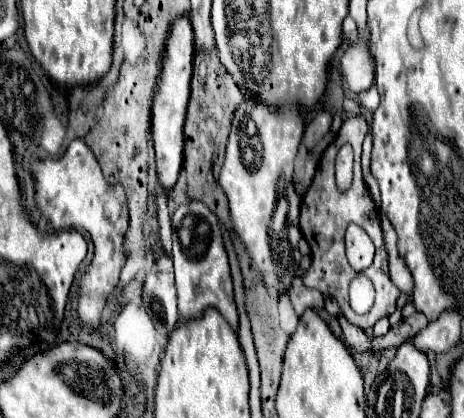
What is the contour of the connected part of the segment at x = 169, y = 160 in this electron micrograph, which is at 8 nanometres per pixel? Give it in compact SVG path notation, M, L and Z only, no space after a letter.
M178 17L172 25L170 37L164 49L164 65L160 73L158 93L152 105L152 139L156 151L156 173L158 183L164 191L170 191L178 179L182 169L182 149L184 149L184 119L186 107L190 97L190 75L192 75L192 61L194 61L194 31L188 17Z

